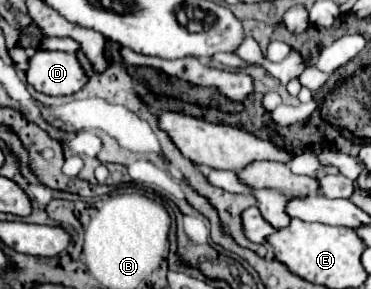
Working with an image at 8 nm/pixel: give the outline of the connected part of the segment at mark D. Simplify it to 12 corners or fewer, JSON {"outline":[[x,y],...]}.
{"outline":[[30,51],[26,81],[72,95],[88,81],[74,53]]}

